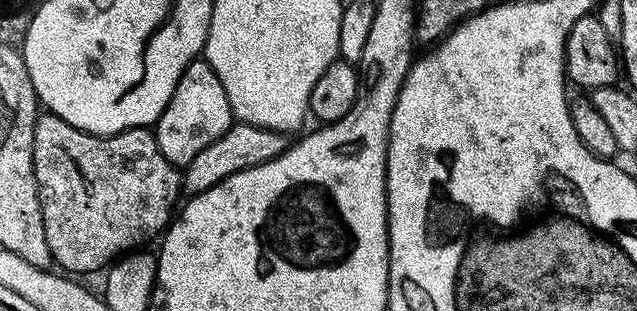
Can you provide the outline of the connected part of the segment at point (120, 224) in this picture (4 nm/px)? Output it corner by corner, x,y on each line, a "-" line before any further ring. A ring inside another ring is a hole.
40,113
33,132
33,168
49,252
54,265
71,276
102,271
120,256
146,247
143,245
150,238
158,239
172,221
173,211
181,198
180,171
161,156
155,135
147,128
100,136
73,128
73,124
61,120
56,114

